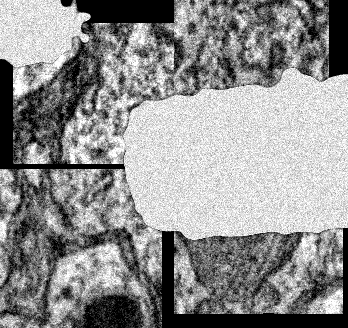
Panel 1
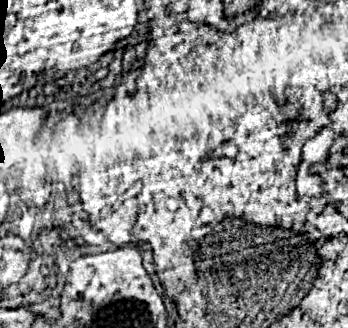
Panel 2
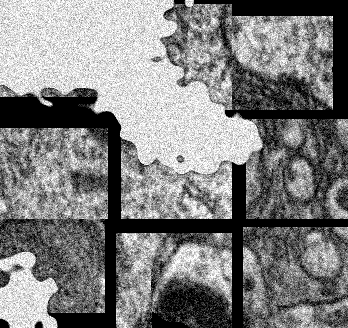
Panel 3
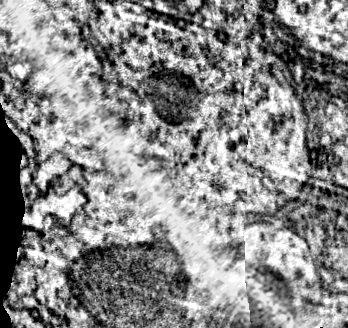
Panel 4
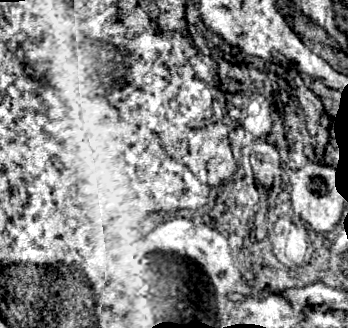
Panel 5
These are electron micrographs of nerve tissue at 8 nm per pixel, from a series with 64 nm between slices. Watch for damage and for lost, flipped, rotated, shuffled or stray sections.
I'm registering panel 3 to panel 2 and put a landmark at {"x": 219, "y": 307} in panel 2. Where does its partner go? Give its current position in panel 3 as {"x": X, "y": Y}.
{"x": 82, "y": 300}

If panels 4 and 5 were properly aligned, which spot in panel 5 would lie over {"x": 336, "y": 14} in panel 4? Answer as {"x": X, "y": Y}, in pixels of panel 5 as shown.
{"x": 260, "y": 11}

